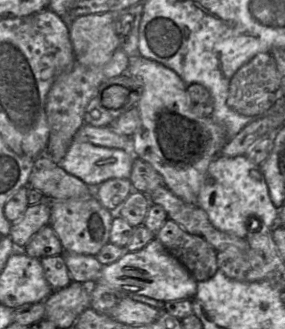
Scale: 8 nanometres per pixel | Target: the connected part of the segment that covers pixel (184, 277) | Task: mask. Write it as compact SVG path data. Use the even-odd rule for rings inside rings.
M155 237L138 251L125 251L115 262L102 268L96 281L106 283L121 294L138 294L167 302L192 299L197 290L197 281L190 272Z

